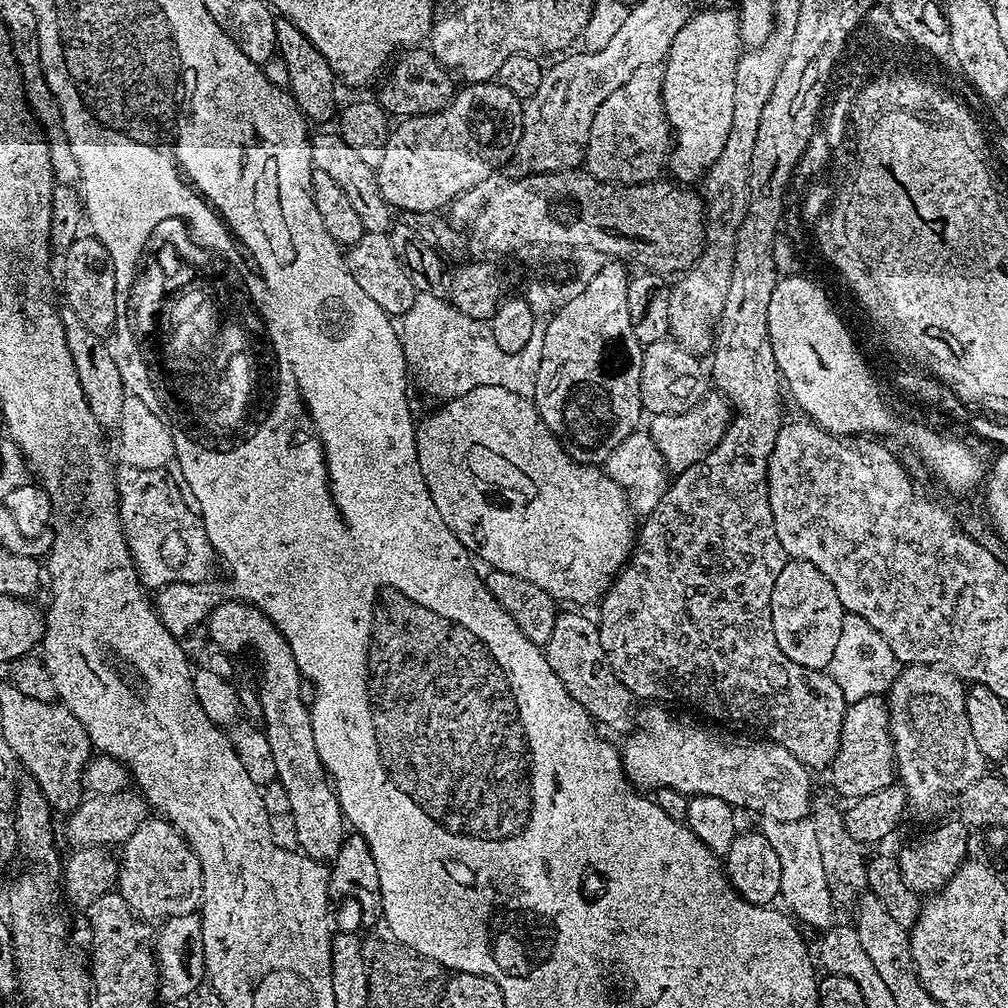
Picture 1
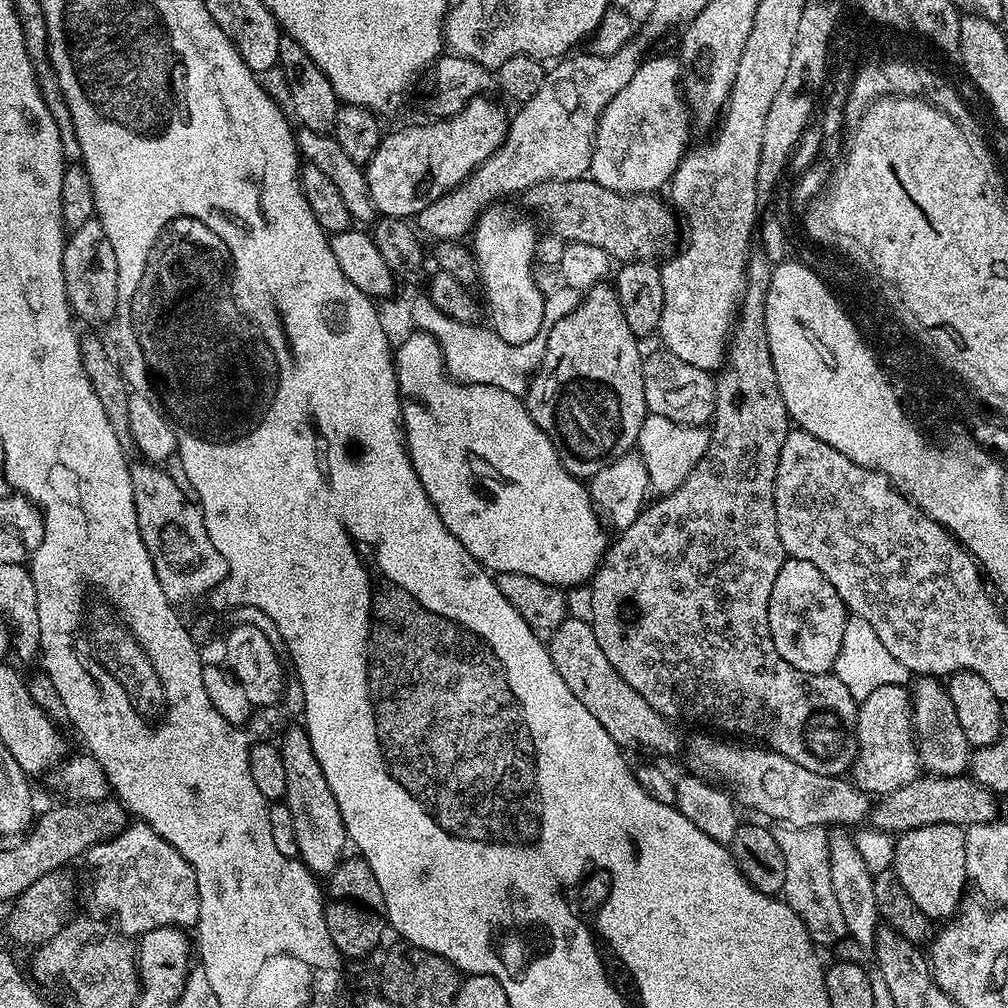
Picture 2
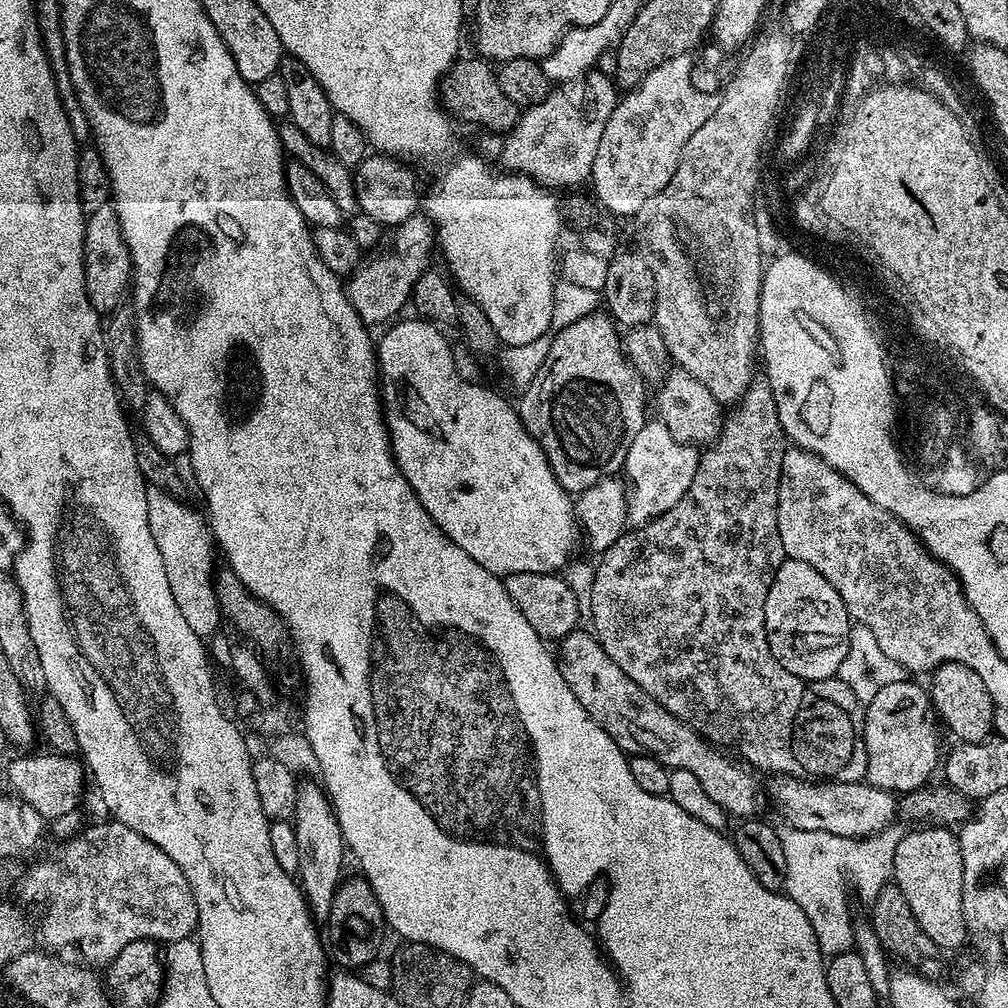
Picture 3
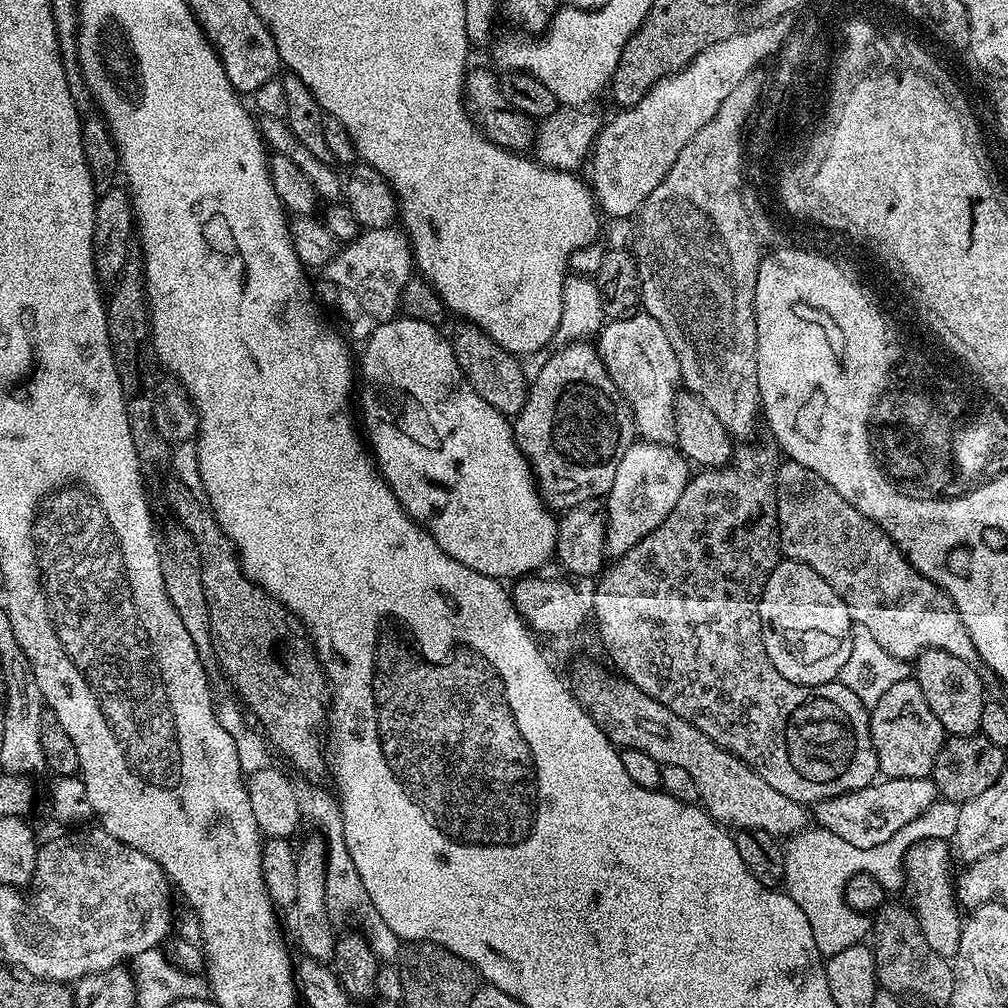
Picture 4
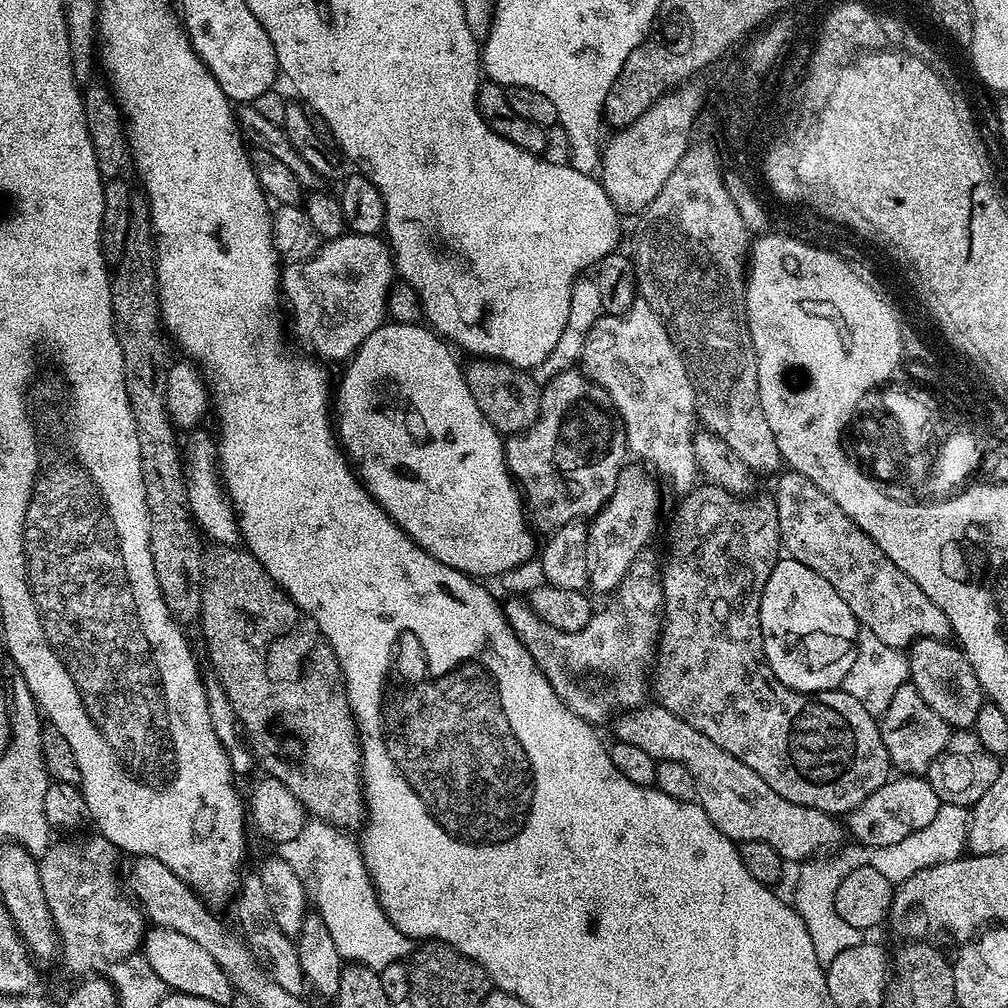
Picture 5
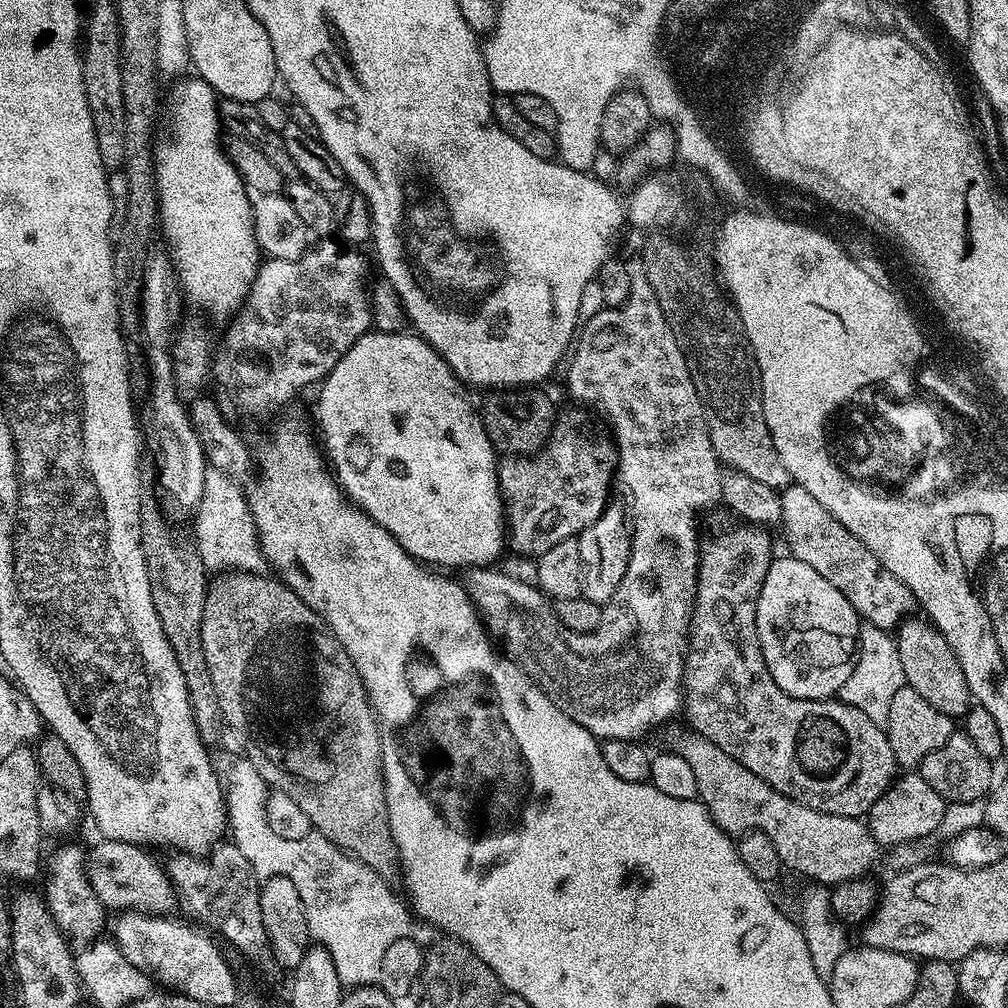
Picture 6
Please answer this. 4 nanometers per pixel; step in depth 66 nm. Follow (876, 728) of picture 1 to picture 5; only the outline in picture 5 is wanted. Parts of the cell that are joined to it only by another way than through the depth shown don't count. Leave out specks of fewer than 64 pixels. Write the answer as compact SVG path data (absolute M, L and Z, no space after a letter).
M912 683L898 686L894 698L890 698L890 706L878 718L882 746L886 746L886 754L891 767L897 773L918 776L927 773L930 762L942 754L942 746L946 746L950 729L948 724L926 702L922 702L922 694L914 690Z

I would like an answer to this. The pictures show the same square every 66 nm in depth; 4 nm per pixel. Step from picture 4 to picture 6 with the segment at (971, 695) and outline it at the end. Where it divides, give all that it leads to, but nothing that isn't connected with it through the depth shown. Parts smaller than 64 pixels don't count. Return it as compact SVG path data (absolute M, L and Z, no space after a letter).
M916 619L901 620L894 632L905 685L918 690L918 694L922 694L922 698L926 698L934 710L953 718L962 718L974 703L966 674L942 633L927 619Z

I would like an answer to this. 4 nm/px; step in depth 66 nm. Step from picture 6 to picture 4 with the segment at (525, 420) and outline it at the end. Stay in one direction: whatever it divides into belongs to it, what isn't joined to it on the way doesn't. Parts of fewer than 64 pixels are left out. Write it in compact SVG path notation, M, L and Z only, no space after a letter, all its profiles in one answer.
M452 318L447 321L447 324L446 335L452 341L458 366L468 380L468 385L478 394L478 398L490 402L494 410L509 418L515 418L526 402L530 387L530 381L524 376L523 363L513 353L498 346L498 342L489 338L482 329L468 323L467 320Z

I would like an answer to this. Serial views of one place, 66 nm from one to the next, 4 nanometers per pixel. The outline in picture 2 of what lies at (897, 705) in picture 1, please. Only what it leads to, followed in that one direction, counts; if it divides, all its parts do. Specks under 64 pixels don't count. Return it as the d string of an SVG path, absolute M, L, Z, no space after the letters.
M920 678L917 681L910 688L912 730L923 771L933 777L967 773L970 768L970 745L966 734L962 734L962 726L958 726L958 714L954 714L954 702L950 702L947 687L936 678Z

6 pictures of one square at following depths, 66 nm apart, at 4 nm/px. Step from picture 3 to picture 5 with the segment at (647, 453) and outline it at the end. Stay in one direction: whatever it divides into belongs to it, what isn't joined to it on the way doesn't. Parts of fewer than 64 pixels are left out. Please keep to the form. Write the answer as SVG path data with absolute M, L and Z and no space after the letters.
M627 465L620 472L614 494L587 527L588 582L591 591L600 594L610 594L619 588L630 566L639 559L638 554L649 542L658 522L660 492L657 481L641 465L633 465Z

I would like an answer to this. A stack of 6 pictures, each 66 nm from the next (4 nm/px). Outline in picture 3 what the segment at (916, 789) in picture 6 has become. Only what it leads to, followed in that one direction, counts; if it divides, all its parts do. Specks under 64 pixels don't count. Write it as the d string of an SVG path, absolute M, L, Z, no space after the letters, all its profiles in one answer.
M779 774L769 780L772 780L768 784L769 798L798 831L826 831L842 838L863 840L879 834L898 816L897 797L867 782L813 782Z

